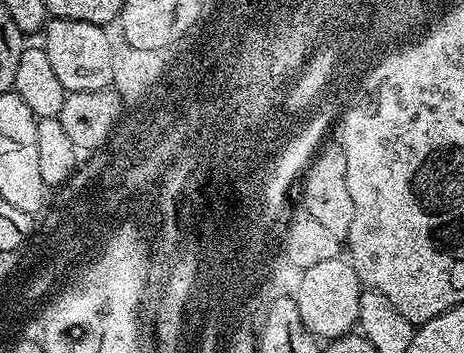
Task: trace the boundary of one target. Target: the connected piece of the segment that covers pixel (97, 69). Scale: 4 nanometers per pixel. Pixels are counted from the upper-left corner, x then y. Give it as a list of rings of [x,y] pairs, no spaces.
[[[55,17],[47,20],[44,30],[44,48],[60,83],[72,93],[100,91],[113,86],[116,54],[107,30],[101,25],[76,19]]]

